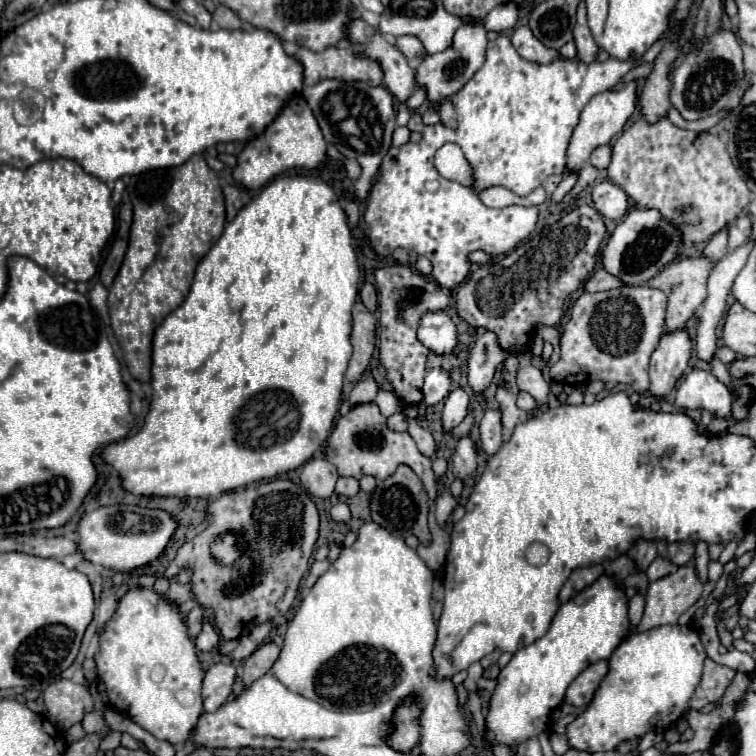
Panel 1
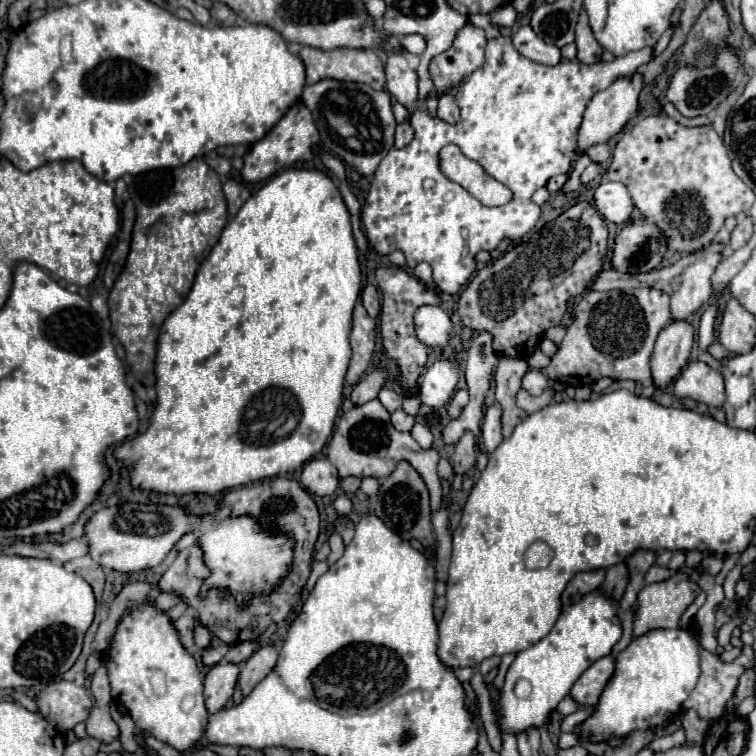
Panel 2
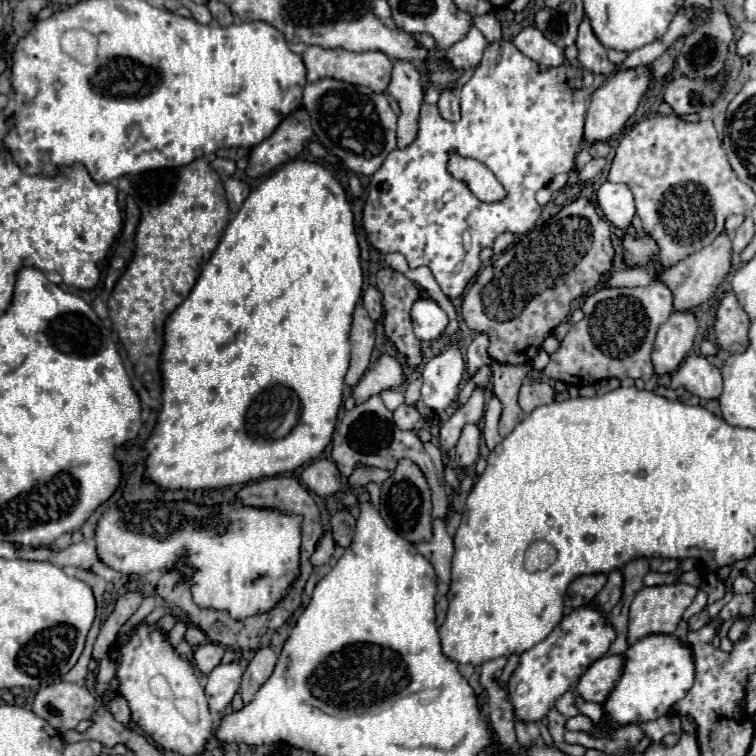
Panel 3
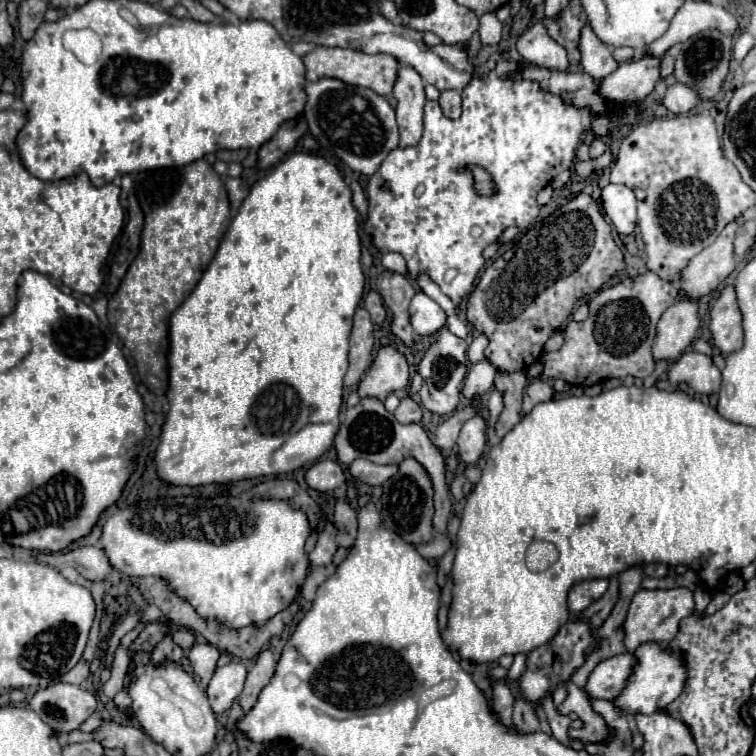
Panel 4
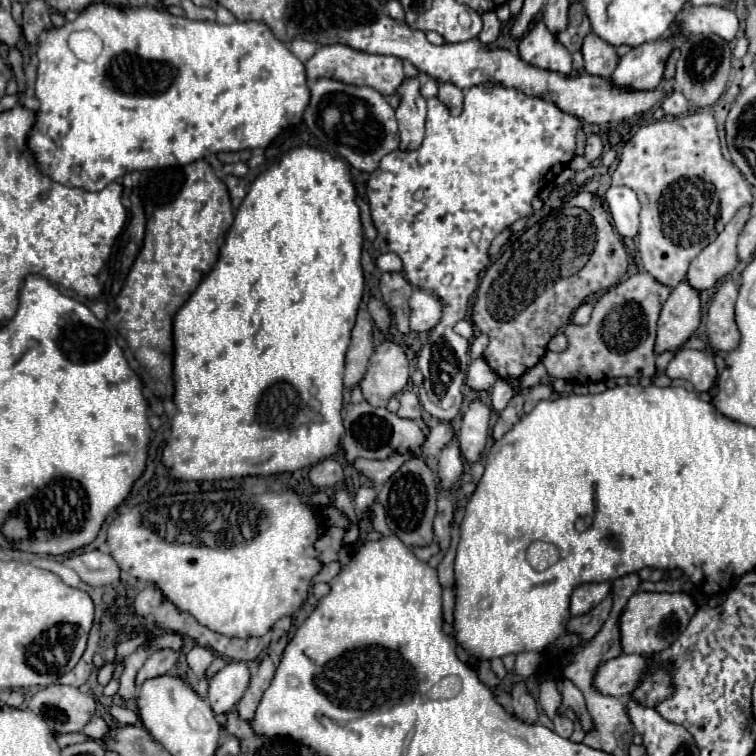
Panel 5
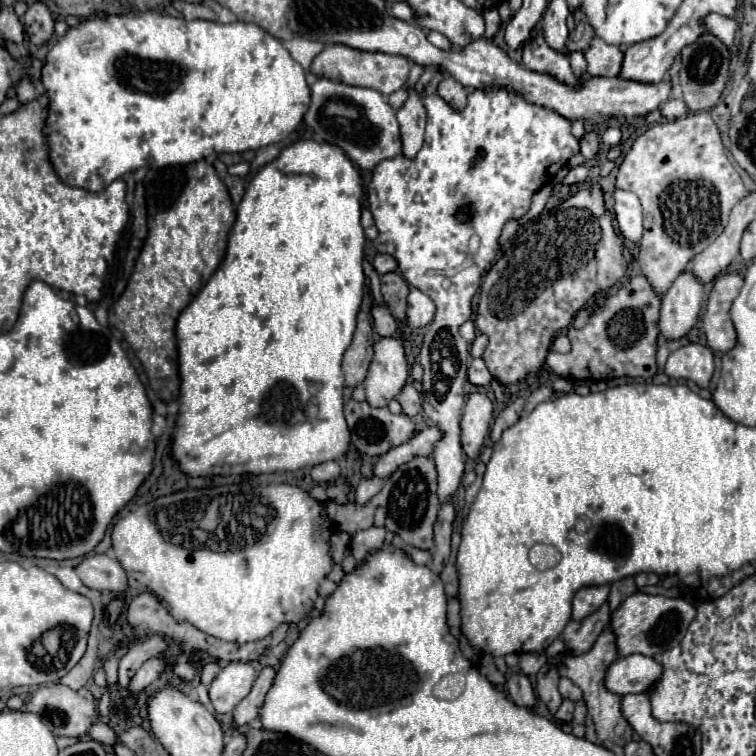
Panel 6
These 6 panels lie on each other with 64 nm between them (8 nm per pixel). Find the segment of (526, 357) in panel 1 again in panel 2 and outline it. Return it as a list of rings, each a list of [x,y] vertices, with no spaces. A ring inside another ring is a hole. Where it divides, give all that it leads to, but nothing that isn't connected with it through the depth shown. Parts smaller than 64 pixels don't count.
[[[528,370],[522,382],[522,388],[526,388],[534,396],[538,396],[546,386],[548,386],[548,378],[540,370]]]

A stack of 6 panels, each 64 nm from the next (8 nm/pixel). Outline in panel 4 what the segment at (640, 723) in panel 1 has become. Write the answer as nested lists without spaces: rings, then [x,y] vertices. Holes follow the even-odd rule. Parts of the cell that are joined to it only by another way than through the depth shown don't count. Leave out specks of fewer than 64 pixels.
[[[648,644],[640,646],[634,656],[638,658],[638,664],[634,666],[626,690],[614,702],[620,702],[620,706],[624,706],[624,710],[630,714],[652,714],[654,710],[664,710],[664,706],[676,700],[684,688],[684,662],[680,662],[680,654],[672,654],[668,650],[660,650],[660,646]]]

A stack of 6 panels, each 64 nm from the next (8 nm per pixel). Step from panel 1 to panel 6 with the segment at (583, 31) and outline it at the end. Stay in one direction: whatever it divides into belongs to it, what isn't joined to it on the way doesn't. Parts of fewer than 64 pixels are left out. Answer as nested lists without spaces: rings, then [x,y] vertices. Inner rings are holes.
[[[594,38],[590,42],[588,52],[584,52],[586,60],[588,60],[588,74],[590,76],[620,76],[622,70],[622,62],[624,62],[624,54],[620,52],[618,46],[614,44],[606,44],[600,38]]]

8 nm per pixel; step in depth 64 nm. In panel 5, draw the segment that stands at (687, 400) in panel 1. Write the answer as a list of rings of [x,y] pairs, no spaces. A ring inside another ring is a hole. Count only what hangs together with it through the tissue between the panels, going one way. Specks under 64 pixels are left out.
[[[682,348],[674,354],[666,368],[668,378],[682,378],[694,384],[698,392],[710,390],[716,380],[716,364],[710,350]]]

